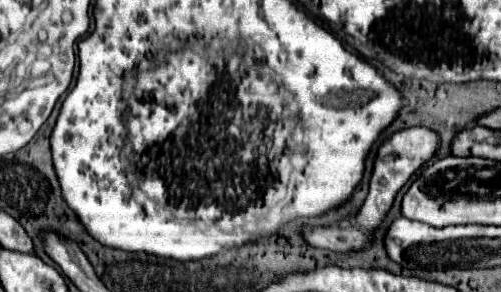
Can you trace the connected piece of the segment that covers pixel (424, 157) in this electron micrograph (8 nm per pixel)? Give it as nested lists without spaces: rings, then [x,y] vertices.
[[[413,126],[413,128],[403,128],[393,132],[383,144],[377,148],[377,156],[373,160],[373,170],[371,170],[371,180],[369,180],[369,194],[365,198],[365,204],[357,216],[357,222],[363,224],[365,228],[373,230],[379,226],[383,220],[385,212],[391,208],[395,194],[399,188],[413,176],[415,170],[419,170],[437,150],[437,134],[429,128],[423,126]]]

